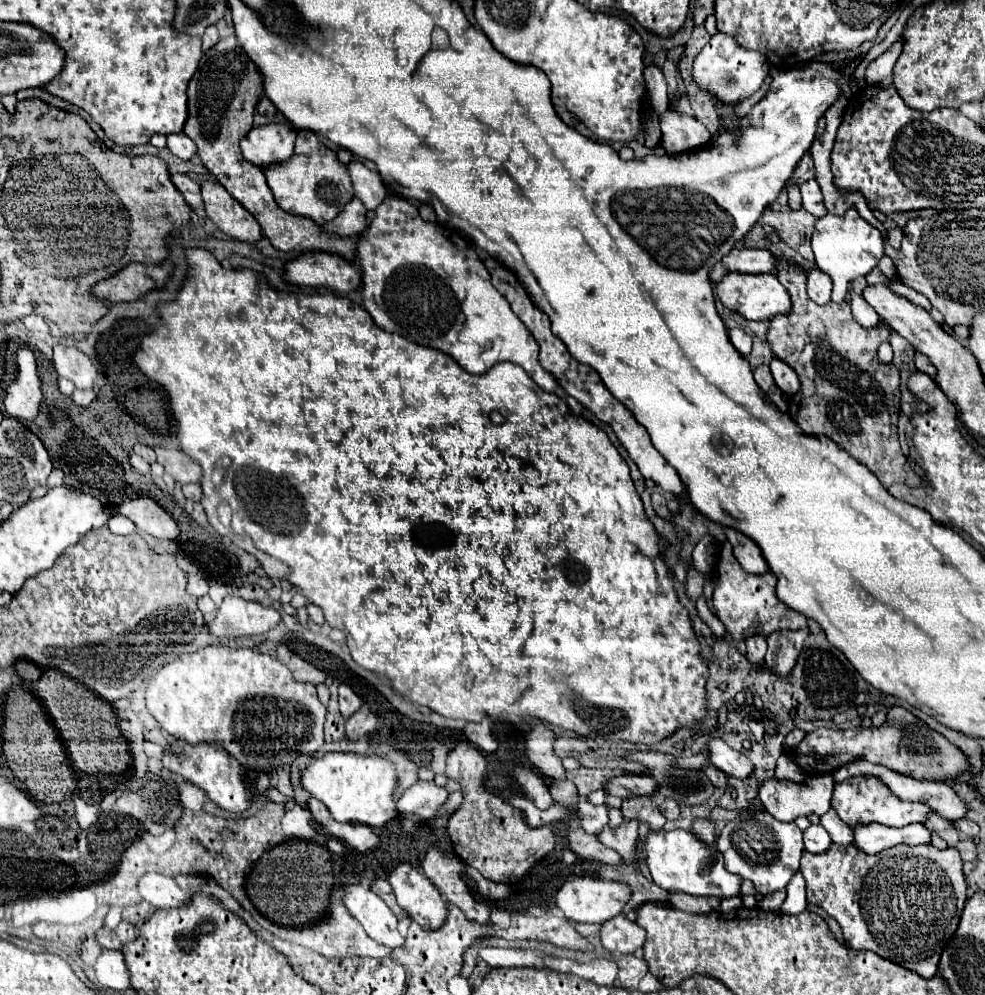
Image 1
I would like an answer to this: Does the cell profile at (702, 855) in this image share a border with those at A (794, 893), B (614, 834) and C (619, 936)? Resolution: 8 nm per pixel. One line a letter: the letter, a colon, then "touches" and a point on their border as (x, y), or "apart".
A: apart
B: touches (634, 852)
C: apart

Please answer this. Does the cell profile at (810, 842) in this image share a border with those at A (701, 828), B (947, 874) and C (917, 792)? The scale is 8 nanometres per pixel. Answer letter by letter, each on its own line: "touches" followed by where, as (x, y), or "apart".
A: apart
B: touches (819, 852)
C: apart

